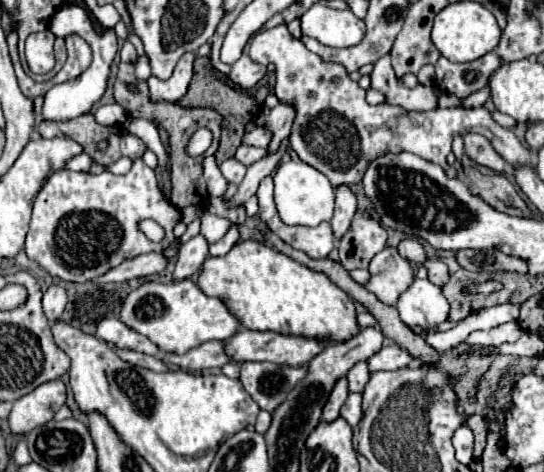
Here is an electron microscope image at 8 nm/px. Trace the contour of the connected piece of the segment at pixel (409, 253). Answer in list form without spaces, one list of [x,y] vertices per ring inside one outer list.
[[[404,238],[400,244],[398,244],[398,252],[402,258],[410,260],[410,262],[418,262],[422,264],[426,260],[426,252],[424,252],[424,246],[420,244],[418,238]]]

